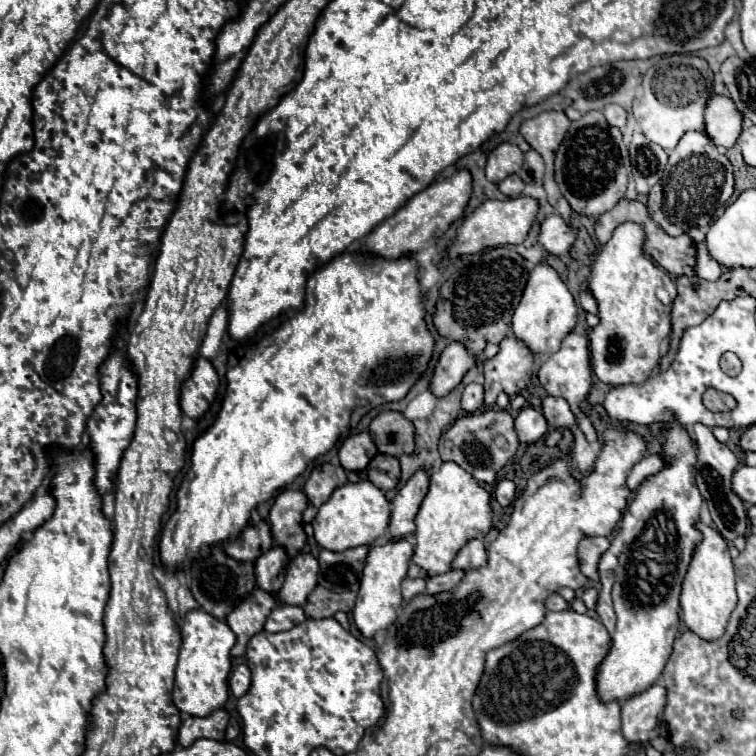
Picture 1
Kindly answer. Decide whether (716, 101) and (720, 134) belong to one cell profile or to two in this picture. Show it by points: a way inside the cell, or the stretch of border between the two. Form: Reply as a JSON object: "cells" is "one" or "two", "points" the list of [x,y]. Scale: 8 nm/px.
{"cells":"one","points":[[725,119]]}

